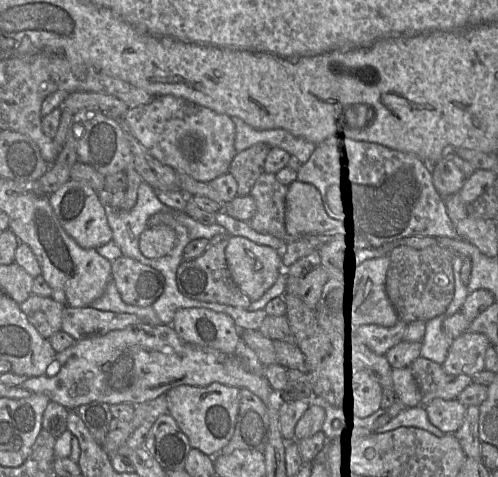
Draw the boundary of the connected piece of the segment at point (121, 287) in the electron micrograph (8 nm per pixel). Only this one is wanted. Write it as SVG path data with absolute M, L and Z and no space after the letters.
M121 256L111 262L111 281L129 305L151 306L163 293L165 278L158 270Z

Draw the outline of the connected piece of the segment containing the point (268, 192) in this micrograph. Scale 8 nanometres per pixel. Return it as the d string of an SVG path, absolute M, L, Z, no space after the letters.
M262 172L250 190L250 195L254 198L256 210L250 218L248 224L257 232L269 234L279 239L289 241L285 228L285 200L288 186L280 183L275 174Z

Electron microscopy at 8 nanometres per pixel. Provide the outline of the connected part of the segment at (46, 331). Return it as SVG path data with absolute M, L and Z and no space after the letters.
M30 295L20 305L29 323L45 339L61 331L64 306L52 297Z

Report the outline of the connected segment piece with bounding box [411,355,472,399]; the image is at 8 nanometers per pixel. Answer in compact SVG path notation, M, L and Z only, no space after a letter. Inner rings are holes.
M419 356L411 365L426 399L444 398L456 399L471 382L472 376L467 374L449 374L443 363Z

